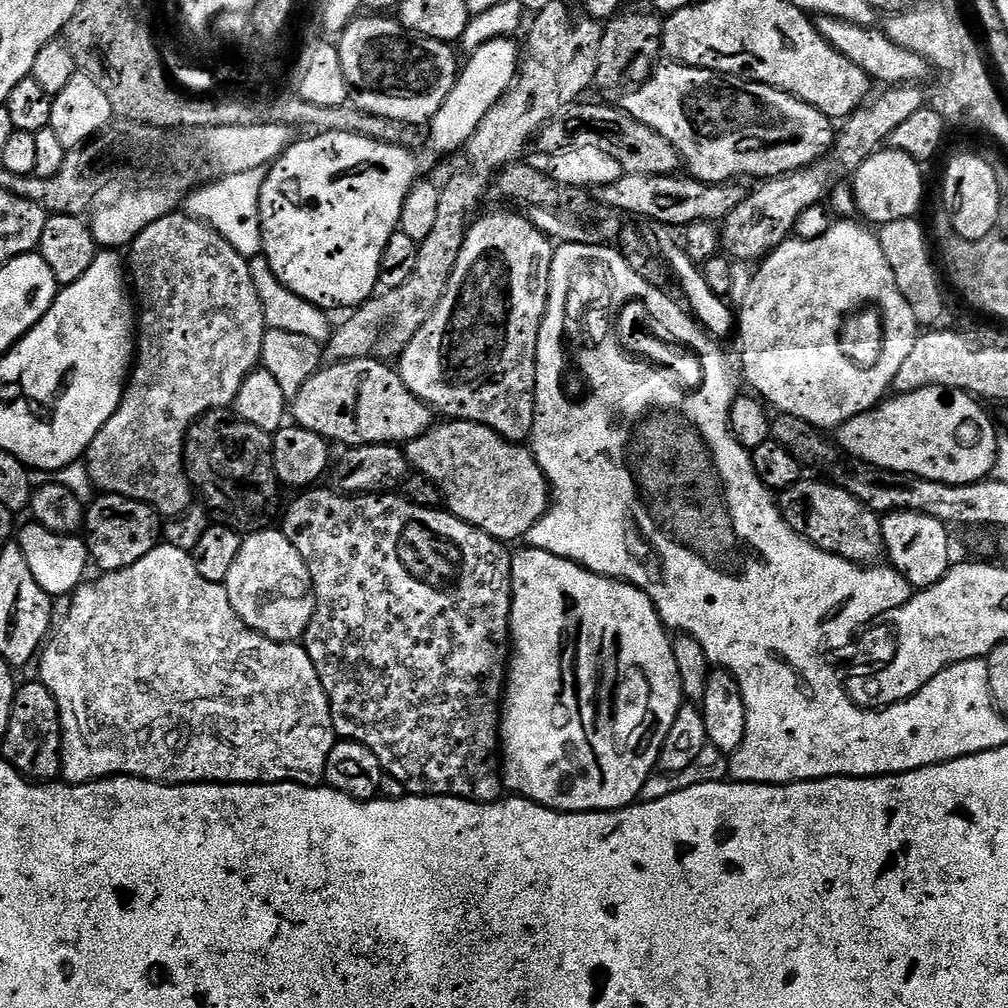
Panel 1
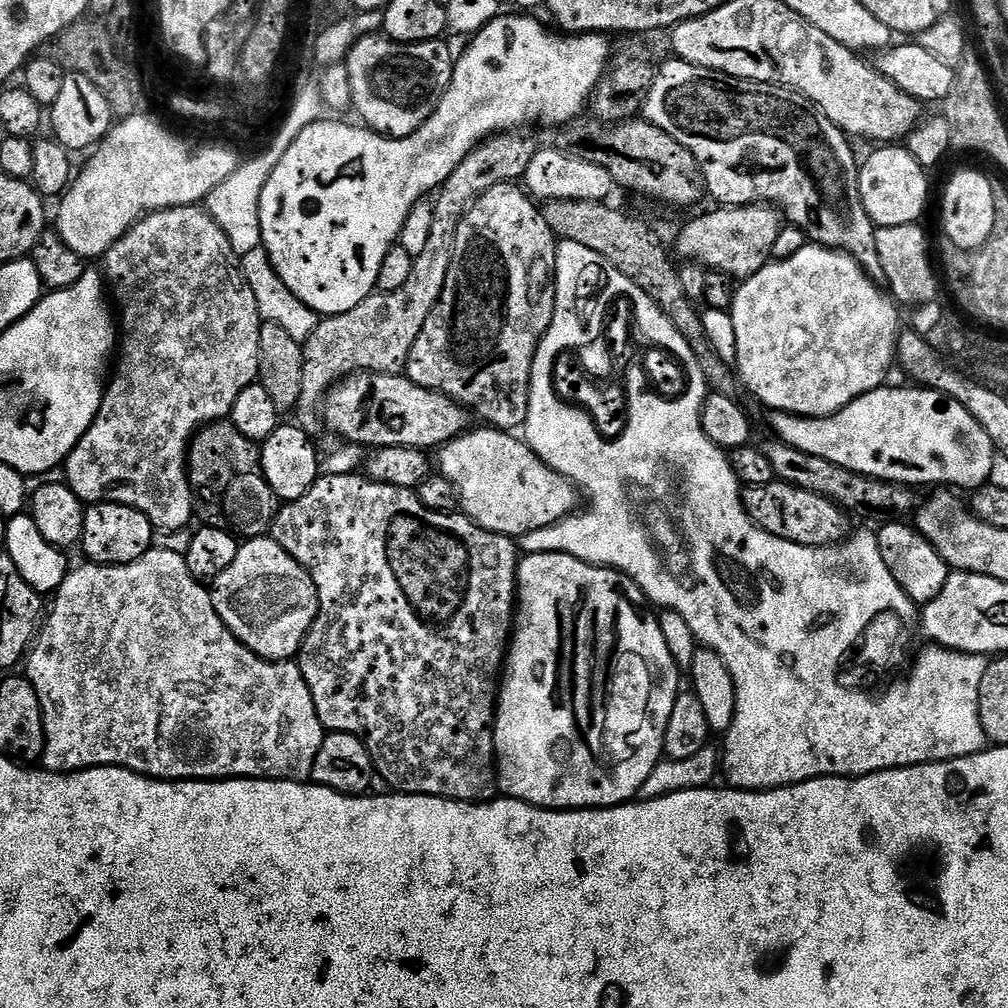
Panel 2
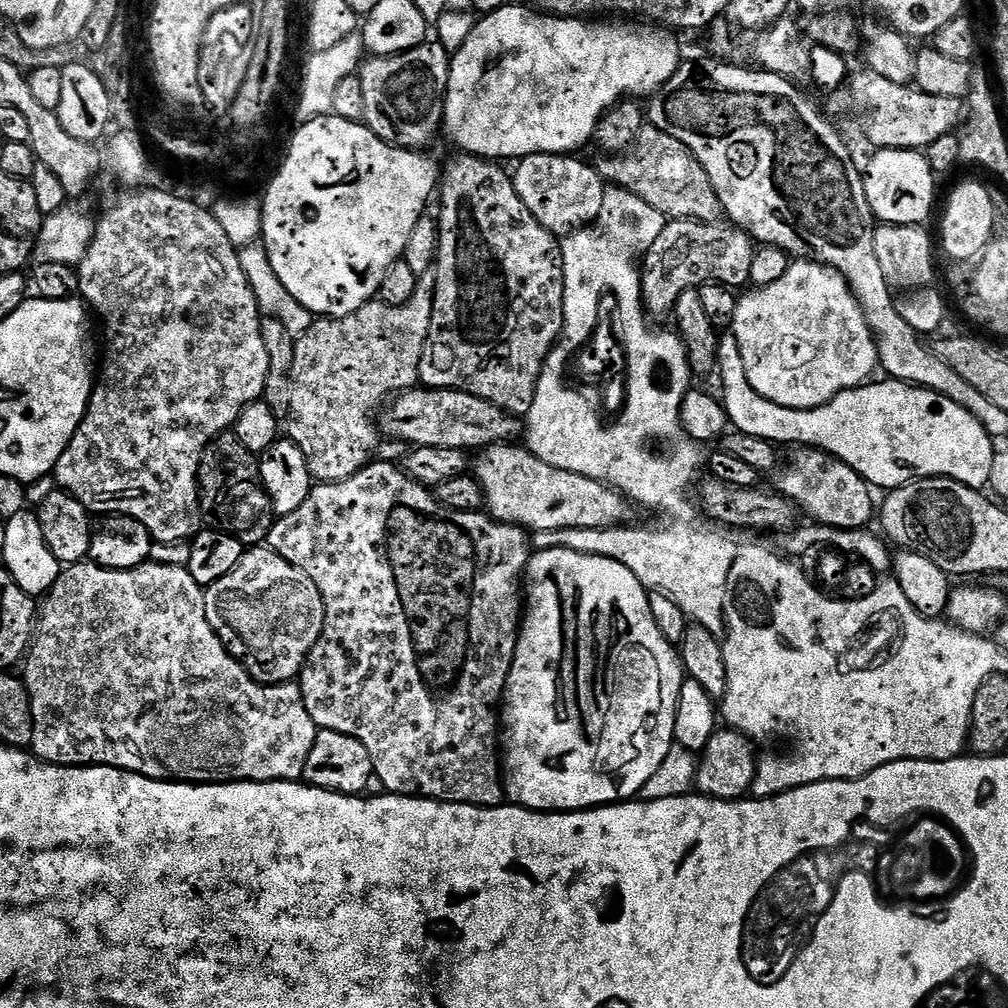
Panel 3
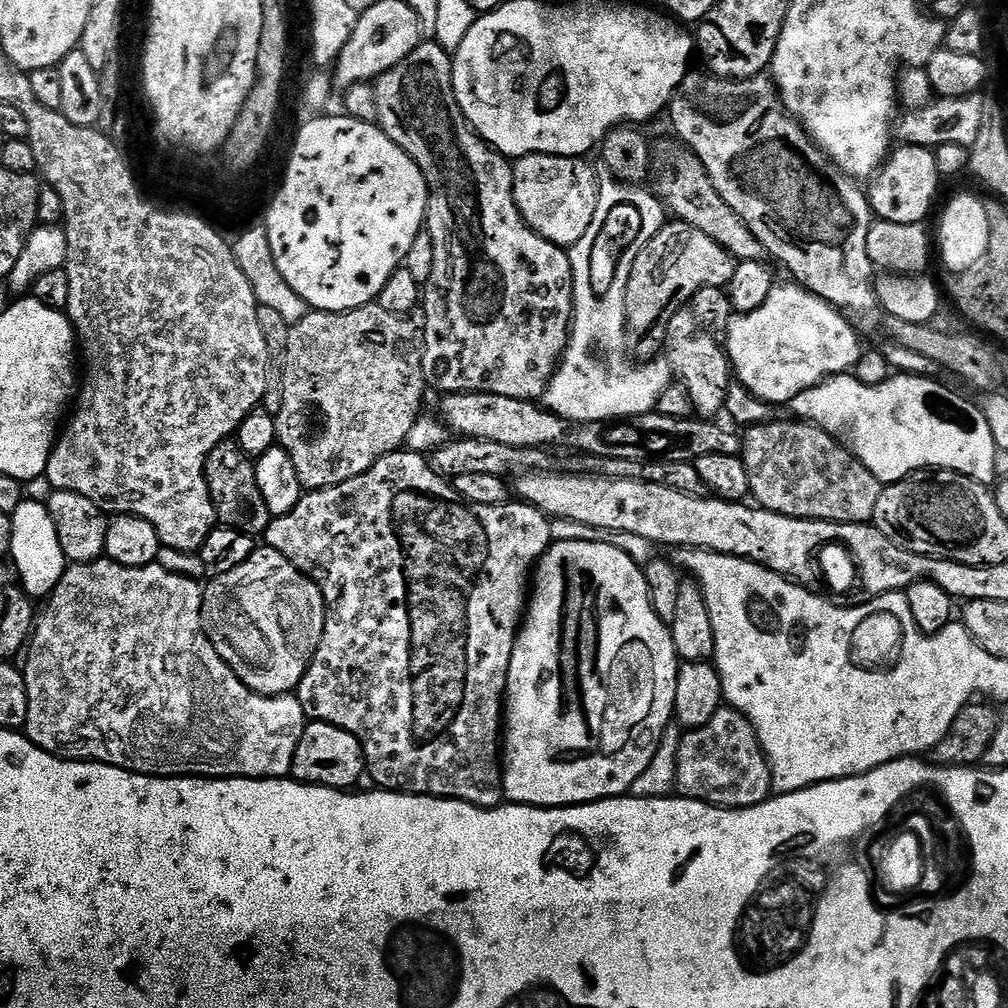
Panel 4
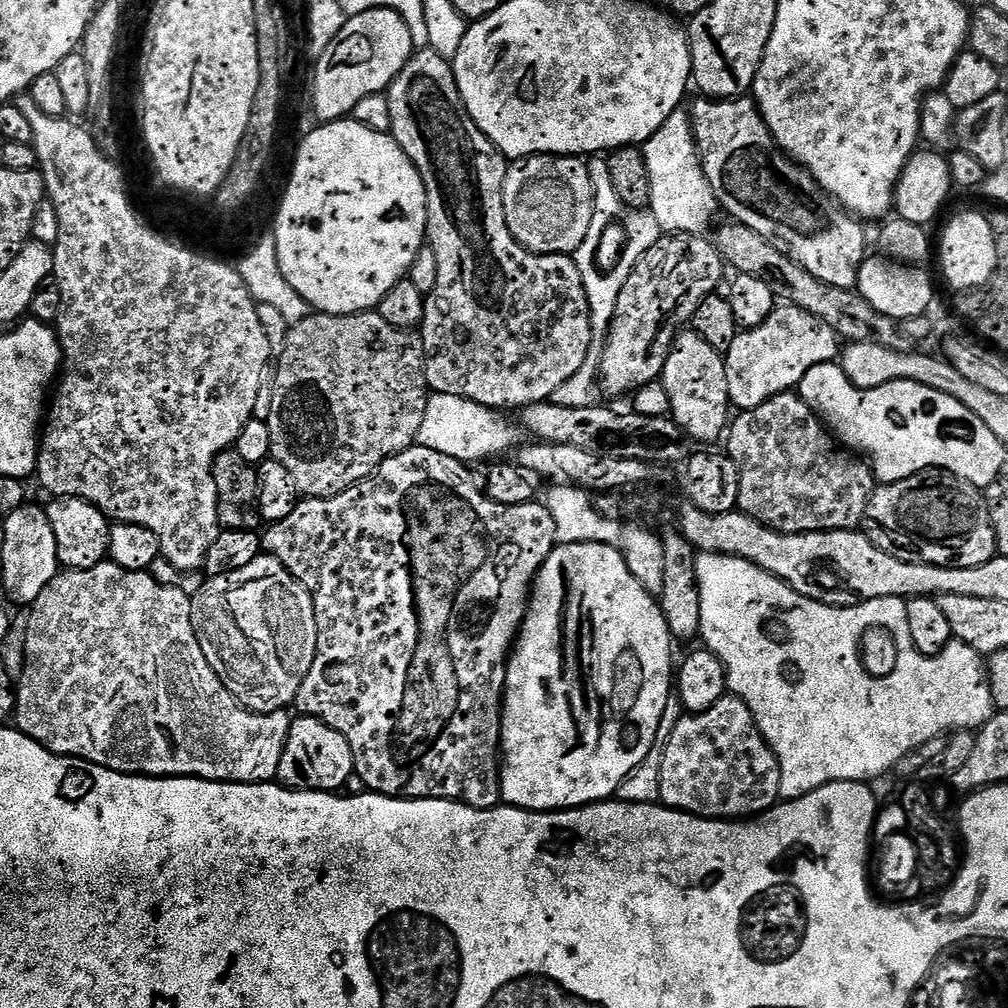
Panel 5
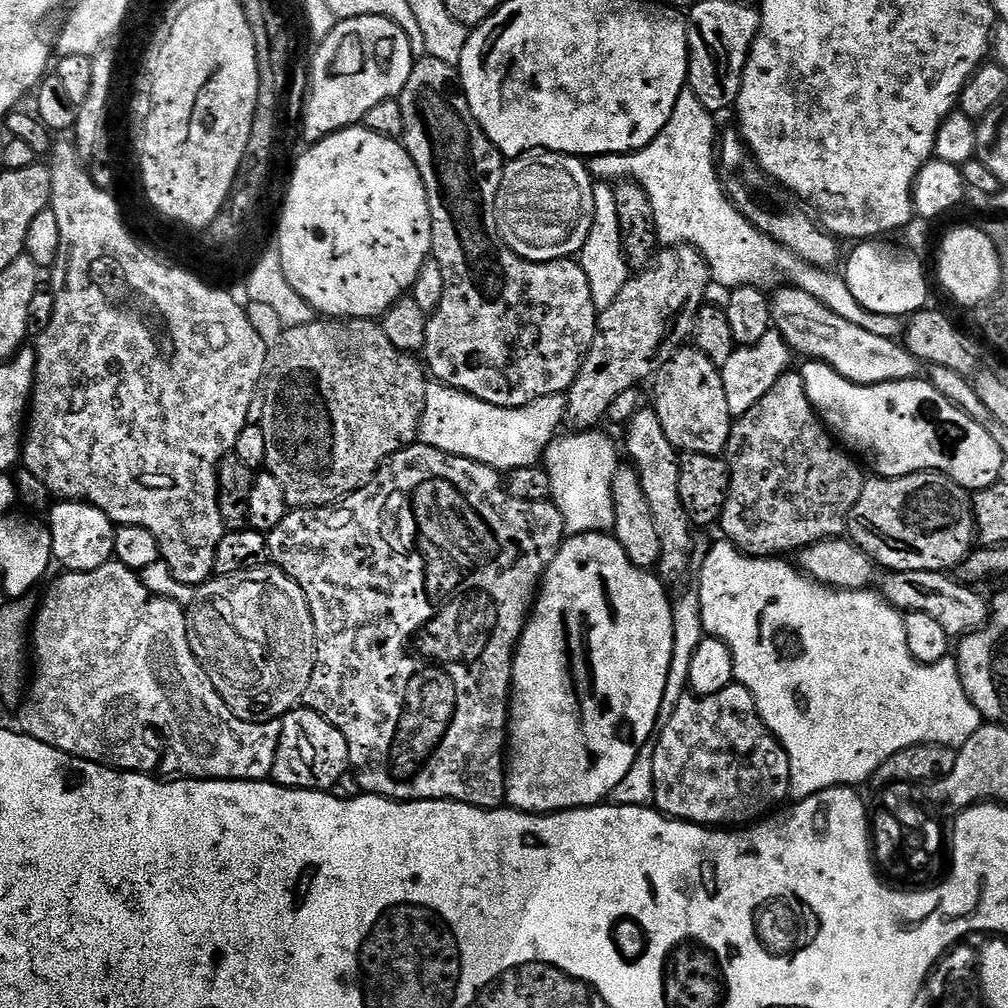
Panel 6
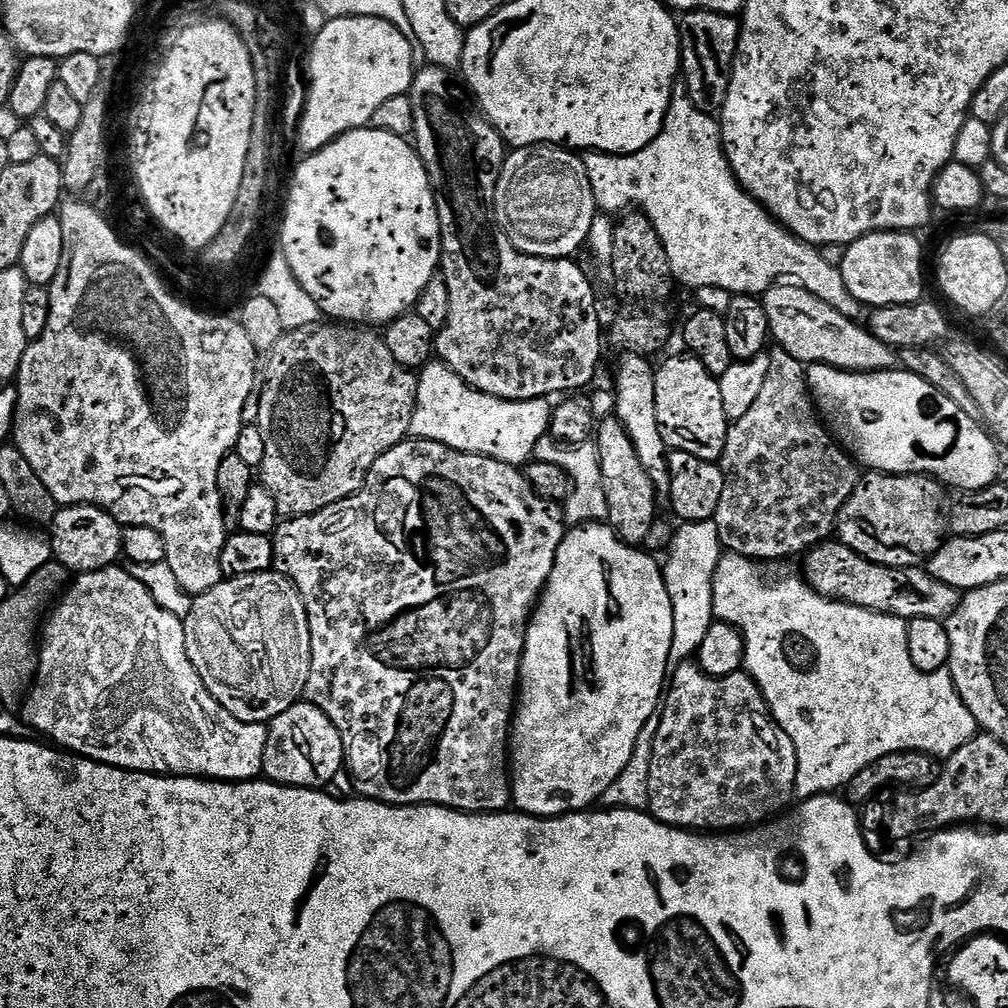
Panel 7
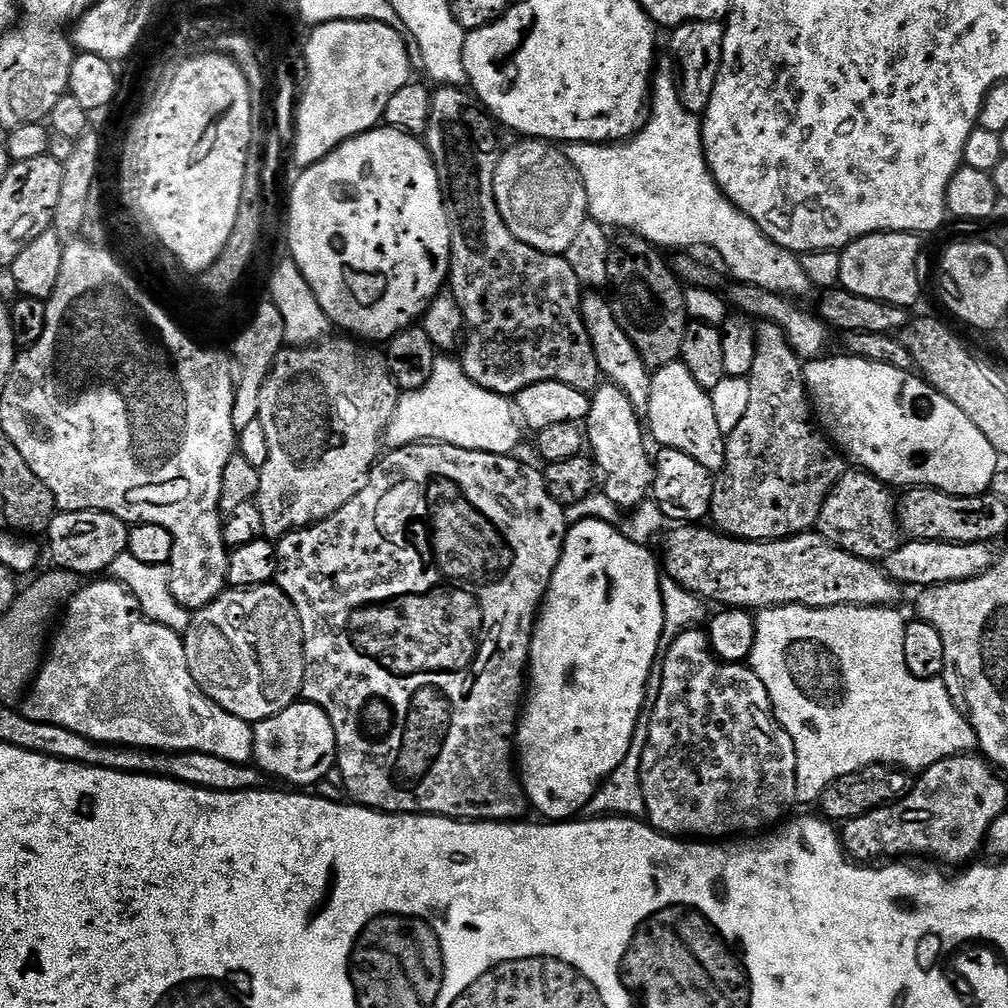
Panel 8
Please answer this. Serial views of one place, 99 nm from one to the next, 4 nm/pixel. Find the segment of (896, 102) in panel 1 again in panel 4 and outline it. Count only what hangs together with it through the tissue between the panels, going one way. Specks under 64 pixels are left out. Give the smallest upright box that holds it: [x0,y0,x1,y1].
[626,222,737,358]

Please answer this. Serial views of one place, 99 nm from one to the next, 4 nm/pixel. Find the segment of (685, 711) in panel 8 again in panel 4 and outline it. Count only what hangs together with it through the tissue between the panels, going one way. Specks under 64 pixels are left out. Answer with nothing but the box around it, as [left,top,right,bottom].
[676,706,772,808]

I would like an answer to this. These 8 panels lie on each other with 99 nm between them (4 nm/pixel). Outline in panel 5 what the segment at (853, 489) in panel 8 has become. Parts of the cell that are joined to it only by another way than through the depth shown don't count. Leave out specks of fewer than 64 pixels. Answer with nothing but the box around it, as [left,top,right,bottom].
[862,470,998,568]

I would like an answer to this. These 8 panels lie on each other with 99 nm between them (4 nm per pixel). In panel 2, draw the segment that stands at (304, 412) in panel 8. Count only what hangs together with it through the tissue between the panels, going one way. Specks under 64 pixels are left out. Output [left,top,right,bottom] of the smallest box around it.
[301,130,537,409]

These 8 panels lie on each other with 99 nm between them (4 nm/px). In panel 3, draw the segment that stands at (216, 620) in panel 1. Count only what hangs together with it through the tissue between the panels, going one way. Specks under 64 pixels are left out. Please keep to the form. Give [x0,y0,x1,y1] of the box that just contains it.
[22,562,317,782]

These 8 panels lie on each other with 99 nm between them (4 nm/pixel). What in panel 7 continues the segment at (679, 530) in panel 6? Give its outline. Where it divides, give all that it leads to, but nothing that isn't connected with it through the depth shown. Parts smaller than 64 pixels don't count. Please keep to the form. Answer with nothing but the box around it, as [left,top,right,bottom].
[615,354,672,498]

